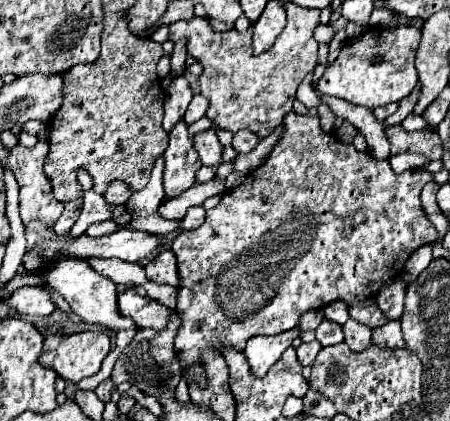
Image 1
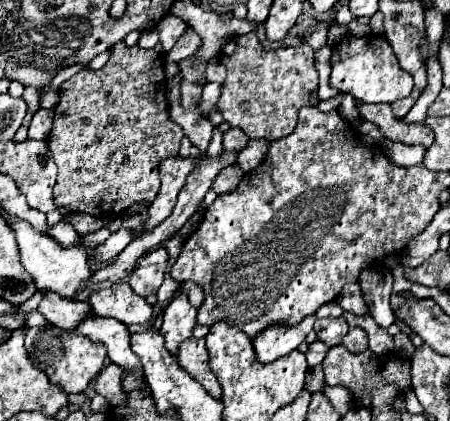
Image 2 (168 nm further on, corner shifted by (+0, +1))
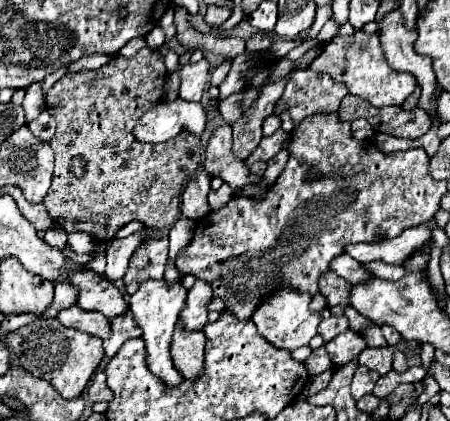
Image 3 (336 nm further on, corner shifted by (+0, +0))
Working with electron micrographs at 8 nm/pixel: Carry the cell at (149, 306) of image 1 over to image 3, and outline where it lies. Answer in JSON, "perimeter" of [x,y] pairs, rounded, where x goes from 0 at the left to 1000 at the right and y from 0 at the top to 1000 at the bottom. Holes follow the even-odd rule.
{"perimeter":[[[169,637],[156,641],[156,670],[173,684],[173,727],[187,736],[227,741],[236,755],[284,746],[284,722],[276,698],[236,660],[209,646],[182,646]]]}

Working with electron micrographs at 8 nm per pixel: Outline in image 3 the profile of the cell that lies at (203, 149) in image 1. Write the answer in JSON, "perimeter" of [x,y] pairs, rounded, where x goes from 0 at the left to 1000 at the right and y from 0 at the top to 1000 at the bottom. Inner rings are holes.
{"perimeter":[[[391,233],[382,242],[356,242],[347,257],[329,261],[320,280],[307,285],[298,309],[311,337],[369,337],[400,314],[427,314],[449,323],[458,304],[458,266],[444,242],[418,242]]]}

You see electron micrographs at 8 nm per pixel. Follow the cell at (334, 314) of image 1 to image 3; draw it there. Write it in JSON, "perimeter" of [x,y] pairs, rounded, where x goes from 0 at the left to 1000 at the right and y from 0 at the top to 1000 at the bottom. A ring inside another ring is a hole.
{"perimeter":[[[782,727],[764,732],[764,746],[769,746],[769,755],[778,760],[778,779],[782,779],[787,789],[804,793],[818,822],[858,822],[858,808],[853,808],[849,789],[844,789],[844,774],[840,774],[840,770],[831,770],[831,765],[818,760],[818,755],[804,755],[804,746],[791,741]]]}

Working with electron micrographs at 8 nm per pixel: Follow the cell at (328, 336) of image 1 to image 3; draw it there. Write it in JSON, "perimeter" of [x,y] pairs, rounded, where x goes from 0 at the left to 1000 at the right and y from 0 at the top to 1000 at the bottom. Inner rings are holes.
{"perimeter":[[[733,751],[733,755],[716,760],[707,774],[707,793],[720,803],[720,812],[733,812],[764,784],[773,784],[773,755],[764,755],[764,751]]]}

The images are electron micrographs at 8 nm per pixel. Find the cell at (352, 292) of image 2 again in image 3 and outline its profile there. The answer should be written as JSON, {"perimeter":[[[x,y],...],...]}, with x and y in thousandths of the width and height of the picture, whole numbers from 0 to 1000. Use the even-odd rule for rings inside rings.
{"perimeter":[[[738,641],[711,656],[711,694],[729,708],[729,727],[773,727],[778,722],[778,694],[782,675],[764,660],[747,656]]]}

